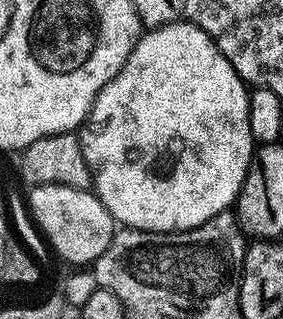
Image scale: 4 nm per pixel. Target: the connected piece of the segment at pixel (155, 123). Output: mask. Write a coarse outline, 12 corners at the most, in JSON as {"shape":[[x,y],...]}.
{"shape":[[190,22],[144,31],[81,132],[120,225],[238,201],[248,85]]}

